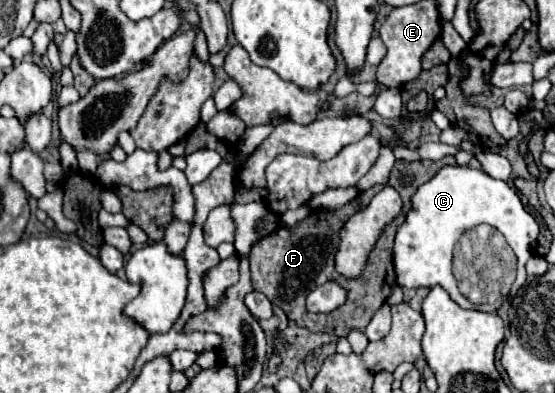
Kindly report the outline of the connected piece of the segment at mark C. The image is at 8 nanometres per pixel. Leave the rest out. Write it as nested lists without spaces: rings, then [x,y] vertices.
[[[442,167],[428,183],[420,185],[412,197],[412,209],[406,213],[404,223],[396,231],[394,243],[394,269],[396,283],[400,287],[418,289],[418,287],[436,287],[440,285],[452,301],[456,301],[462,309],[482,309],[472,305],[458,291],[456,279],[452,275],[452,249],[460,235],[480,223],[496,227],[512,247],[518,257],[517,276],[510,290],[510,296],[526,283],[526,261],[532,255],[532,245],[538,237],[538,223],[530,213],[524,211],[524,205],[518,199],[518,193],[508,187],[504,181],[492,179],[482,169],[470,167]]]

